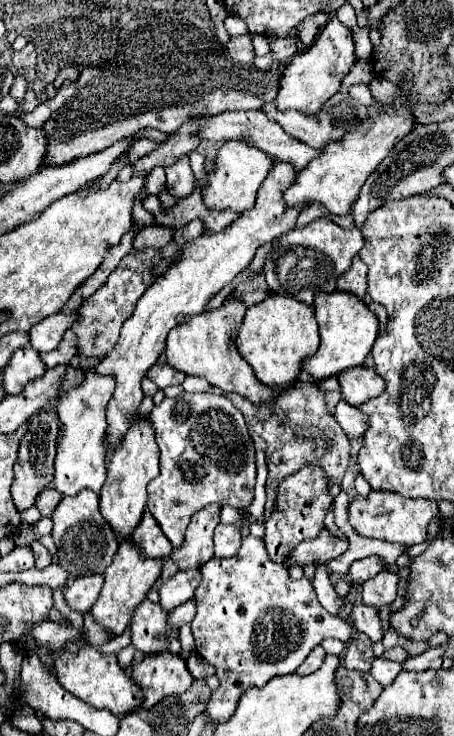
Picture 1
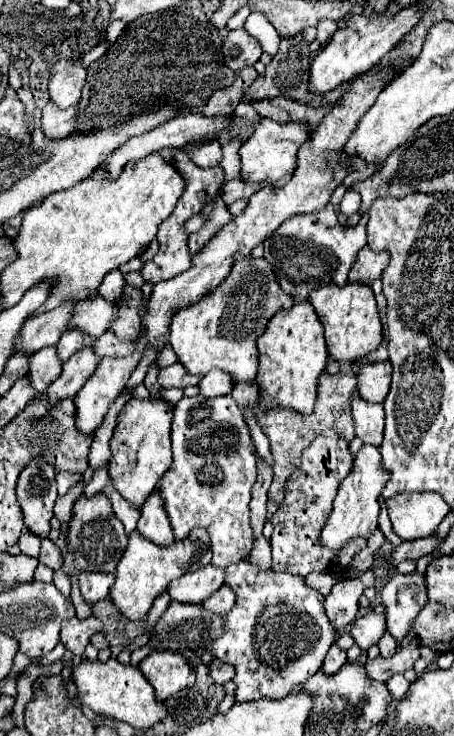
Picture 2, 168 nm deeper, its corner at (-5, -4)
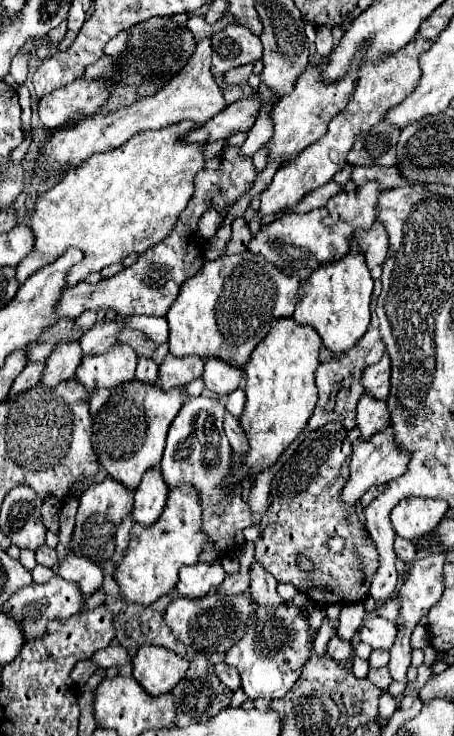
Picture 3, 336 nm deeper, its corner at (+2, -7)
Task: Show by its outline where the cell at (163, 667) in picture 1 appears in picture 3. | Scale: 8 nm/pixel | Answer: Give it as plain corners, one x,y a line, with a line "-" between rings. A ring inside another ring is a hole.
143,645
133,657
133,677
151,697
169,693
185,677
185,671
187,661
165,647

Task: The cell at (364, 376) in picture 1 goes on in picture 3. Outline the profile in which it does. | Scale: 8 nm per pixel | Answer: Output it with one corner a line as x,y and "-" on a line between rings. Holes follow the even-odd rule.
385,353
379,363
365,367
361,377
365,393
371,395
373,399
385,401
389,395
389,375
391,375
391,361
389,361
389,355

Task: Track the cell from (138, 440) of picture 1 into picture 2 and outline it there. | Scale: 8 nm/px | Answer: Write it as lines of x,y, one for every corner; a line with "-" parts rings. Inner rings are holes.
132,398
122,412
110,440
110,478
114,488
132,504
142,506
146,498
154,492
158,480
172,464
170,448
170,424
172,424
172,404
162,398

